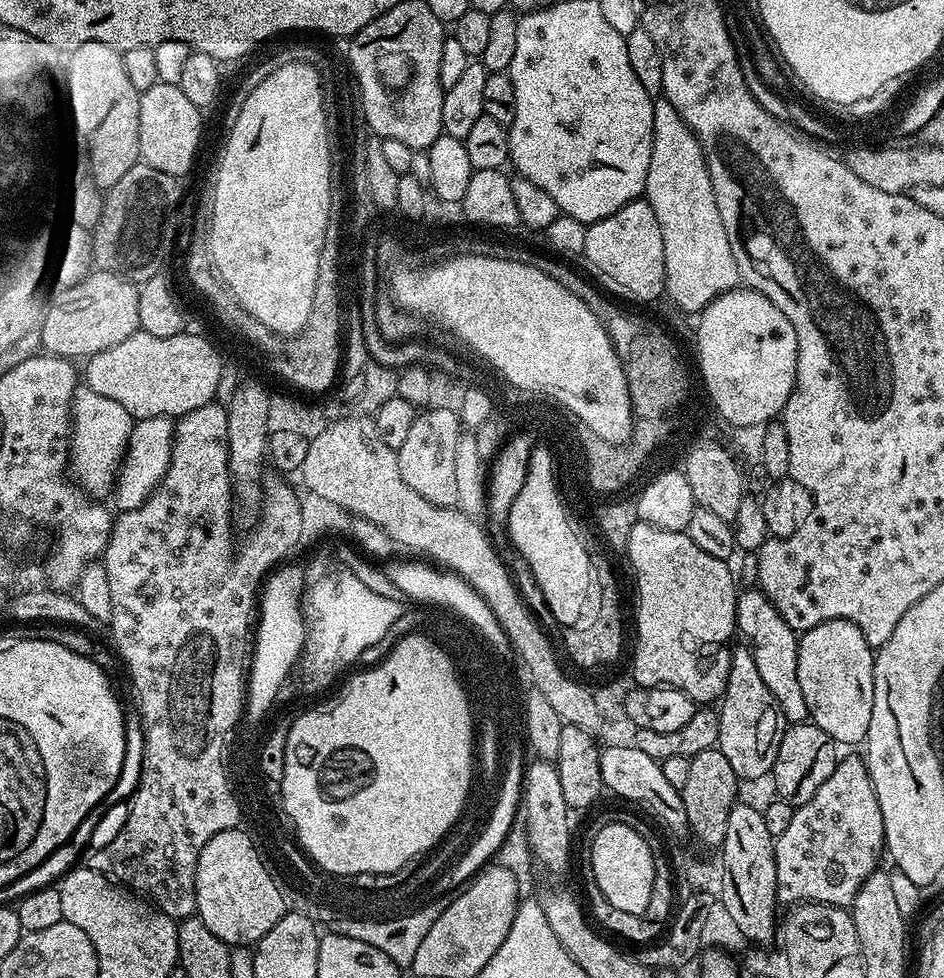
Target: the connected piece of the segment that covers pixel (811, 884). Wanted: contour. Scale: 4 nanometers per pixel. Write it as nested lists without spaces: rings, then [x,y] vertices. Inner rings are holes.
[[[848,756],[837,759],[834,766],[834,774],[830,774],[830,778],[826,778],[826,782],[822,782],[822,786],[818,786],[818,794],[814,794],[814,798],[810,798],[810,802],[799,805],[795,809],[790,826],[783,831],[782,835],[774,840],[776,846],[776,899],[781,905],[791,906],[794,904],[810,903],[810,904],[839,904],[841,906],[851,905],[852,899],[856,897],[856,892],[866,882],[866,878],[874,871],[877,871],[880,855],[885,855],[884,846],[884,827],[882,826],[882,810],[878,810],[878,798],[874,794],[874,786],[872,779],[868,773],[868,765],[865,757]]]

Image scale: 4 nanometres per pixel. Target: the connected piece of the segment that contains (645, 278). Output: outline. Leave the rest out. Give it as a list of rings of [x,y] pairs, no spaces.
[[[647,199],[632,200],[622,206],[622,210],[587,225],[583,259],[589,260],[606,279],[613,280],[622,291],[629,292],[636,300],[656,300],[665,295],[666,254],[662,250],[662,226],[658,226],[658,218]]]

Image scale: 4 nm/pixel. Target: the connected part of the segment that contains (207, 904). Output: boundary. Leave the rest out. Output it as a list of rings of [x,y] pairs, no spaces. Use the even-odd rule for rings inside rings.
[[[239,827],[222,830],[202,846],[202,854],[196,863],[196,915],[210,931],[218,934],[229,946],[252,946],[280,921],[286,911],[284,896],[276,885],[274,877],[268,873],[269,865],[256,852],[252,852],[252,844],[238,836]]]

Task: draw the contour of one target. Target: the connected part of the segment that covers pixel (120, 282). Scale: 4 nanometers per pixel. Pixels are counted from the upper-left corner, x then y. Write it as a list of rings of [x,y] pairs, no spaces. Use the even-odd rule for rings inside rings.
[[[93,270],[89,272],[85,280],[78,282],[78,286],[70,286],[55,294],[57,296],[51,297],[42,322],[40,348],[47,355],[87,358],[102,350],[110,350],[110,346],[118,346],[118,342],[130,338],[130,334],[134,334],[140,328],[140,319],[138,318],[140,294],[137,285],[131,280],[125,280],[122,276],[116,276],[112,272]]]

